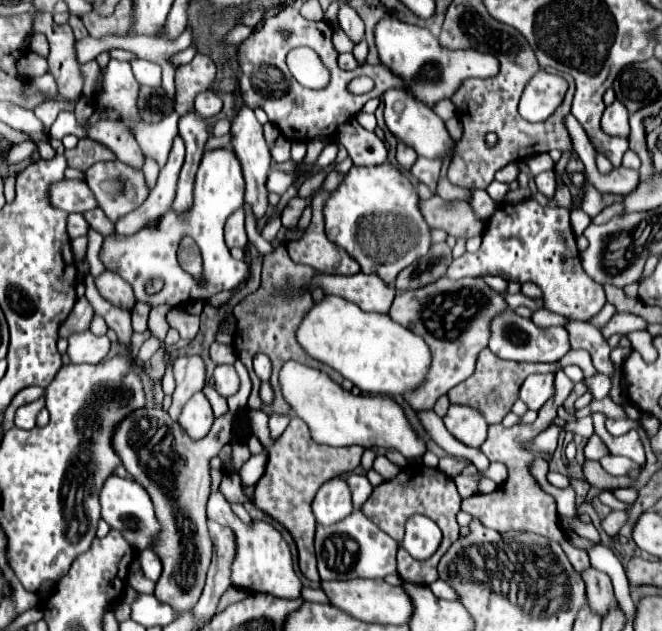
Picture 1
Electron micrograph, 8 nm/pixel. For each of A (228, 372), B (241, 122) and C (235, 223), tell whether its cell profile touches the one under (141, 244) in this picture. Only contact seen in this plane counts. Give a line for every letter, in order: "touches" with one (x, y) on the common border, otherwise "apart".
A: apart
B: touches (241, 173)
C: touches (224, 227)

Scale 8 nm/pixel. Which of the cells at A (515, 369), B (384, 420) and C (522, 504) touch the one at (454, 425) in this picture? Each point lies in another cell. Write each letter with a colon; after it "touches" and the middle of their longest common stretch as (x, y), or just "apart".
A: touches (474, 408)
B: apart
C: touches (486, 436)

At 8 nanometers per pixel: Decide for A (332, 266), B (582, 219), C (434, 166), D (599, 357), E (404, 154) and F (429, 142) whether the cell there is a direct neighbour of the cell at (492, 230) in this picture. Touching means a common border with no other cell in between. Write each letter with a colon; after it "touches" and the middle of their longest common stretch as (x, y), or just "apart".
A: apart
B: touches (570, 224)
C: apart
D: touches (578, 320)
E: apart
F: apart

